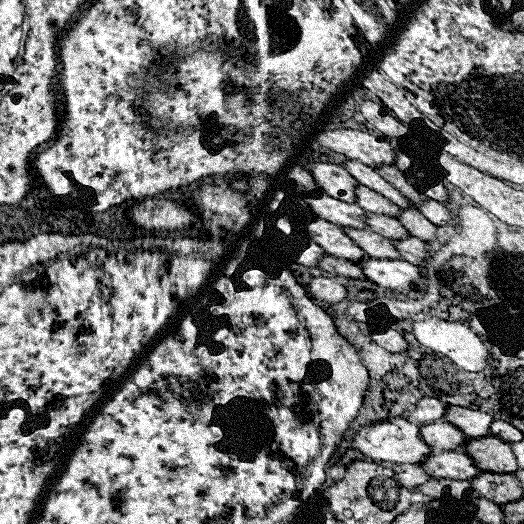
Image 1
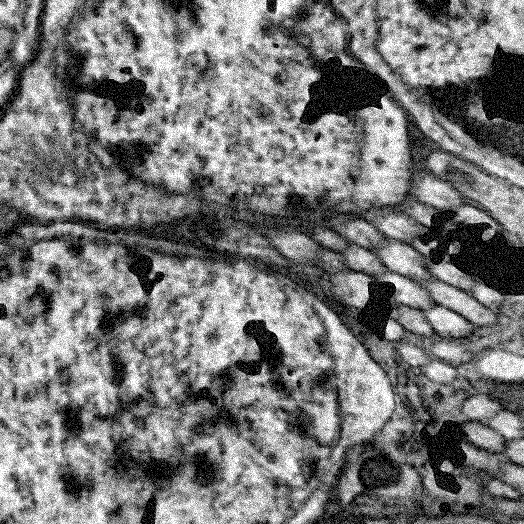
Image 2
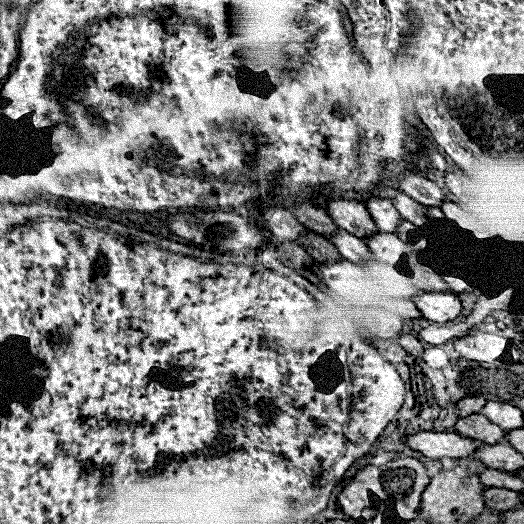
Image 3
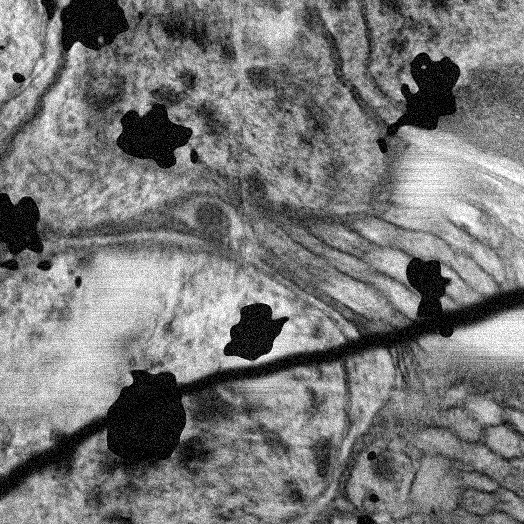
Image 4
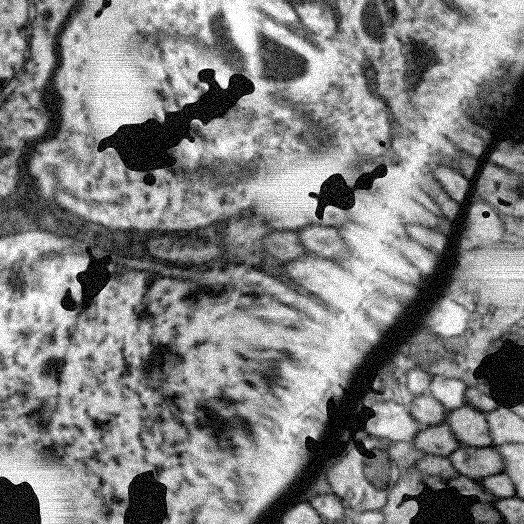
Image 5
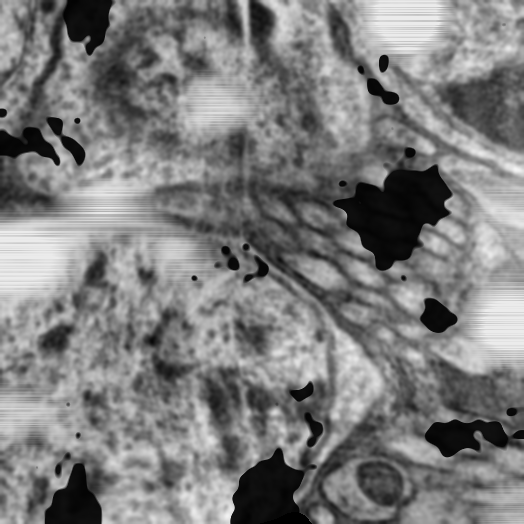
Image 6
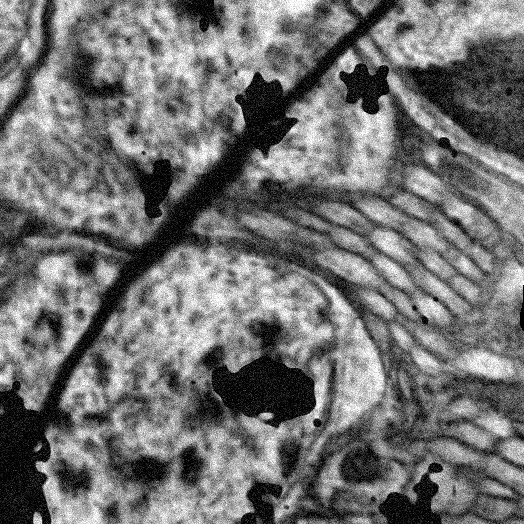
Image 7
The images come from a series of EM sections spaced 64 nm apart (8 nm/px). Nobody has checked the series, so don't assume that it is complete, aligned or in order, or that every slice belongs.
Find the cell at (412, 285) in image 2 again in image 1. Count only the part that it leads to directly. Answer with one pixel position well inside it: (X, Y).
(330, 236)

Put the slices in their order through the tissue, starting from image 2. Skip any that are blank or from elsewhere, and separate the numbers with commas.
2, 7, 4, 3, 6, 5, 1

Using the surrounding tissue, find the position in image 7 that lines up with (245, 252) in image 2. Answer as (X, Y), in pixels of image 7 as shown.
(217, 235)

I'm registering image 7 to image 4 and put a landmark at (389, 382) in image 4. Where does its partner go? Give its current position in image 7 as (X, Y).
(377, 388)

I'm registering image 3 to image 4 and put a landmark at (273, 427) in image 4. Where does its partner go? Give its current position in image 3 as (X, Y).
(277, 441)

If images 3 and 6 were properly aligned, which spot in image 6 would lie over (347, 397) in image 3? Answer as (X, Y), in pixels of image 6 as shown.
(330, 382)

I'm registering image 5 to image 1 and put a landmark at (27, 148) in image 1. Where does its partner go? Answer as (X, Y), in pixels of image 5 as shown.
(29, 143)

